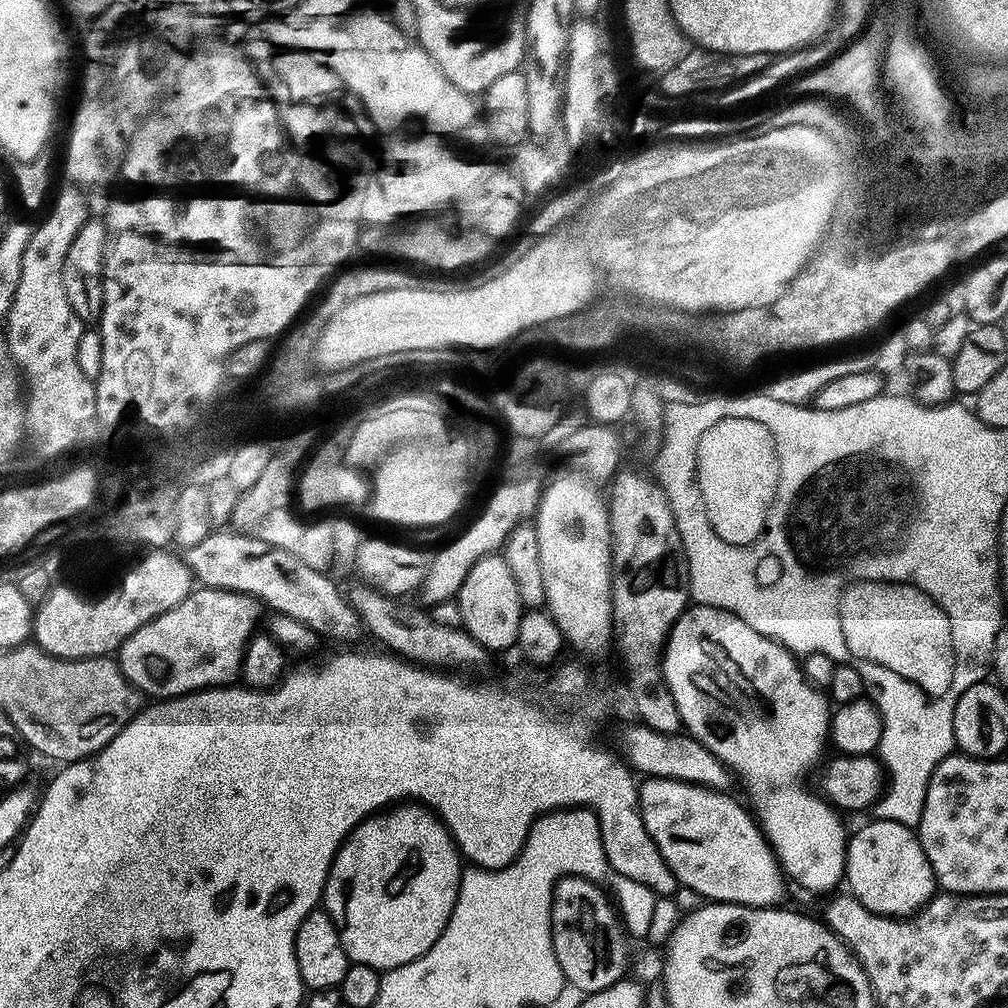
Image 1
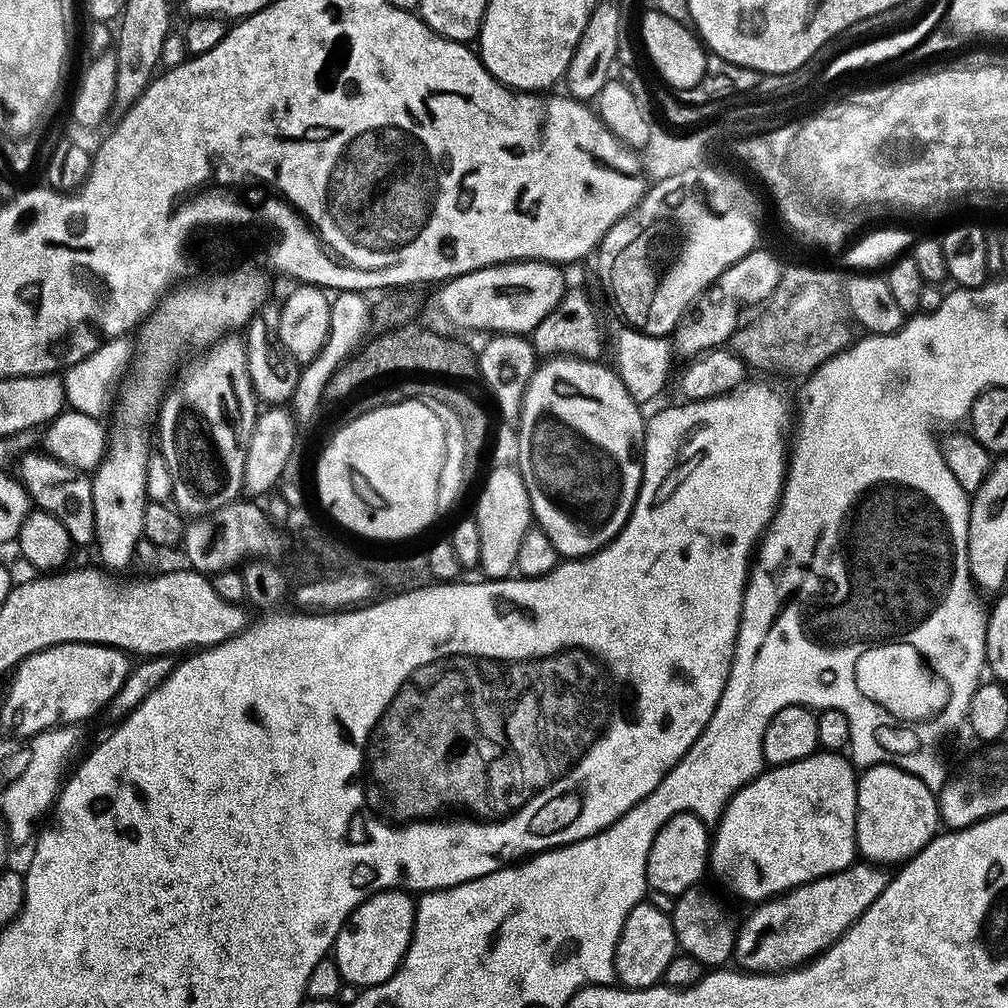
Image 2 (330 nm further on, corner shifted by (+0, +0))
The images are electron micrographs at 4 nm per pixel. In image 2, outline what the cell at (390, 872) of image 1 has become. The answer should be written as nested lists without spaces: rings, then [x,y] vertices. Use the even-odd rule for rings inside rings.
[[[399,890],[379,892],[366,902],[359,904],[348,916],[348,921],[342,926],[334,945],[334,959],[340,971],[341,981],[345,984],[354,984],[358,989],[373,988],[375,984],[386,982],[400,969],[404,962],[404,955],[412,941],[412,931],[416,921],[416,900],[409,893]]]

